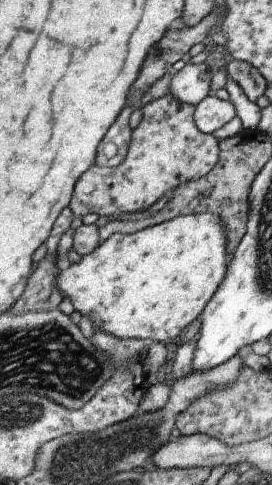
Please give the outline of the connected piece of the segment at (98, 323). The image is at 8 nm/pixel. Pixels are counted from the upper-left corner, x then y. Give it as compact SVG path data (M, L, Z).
M212 212L183 214L129 234L112 234L102 240L76 263L61 264L53 286L66 297L75 311L88 317L91 327L118 339L134 338L145 342L168 344L192 323L206 302L219 290L227 259L225 231L219 217Z

